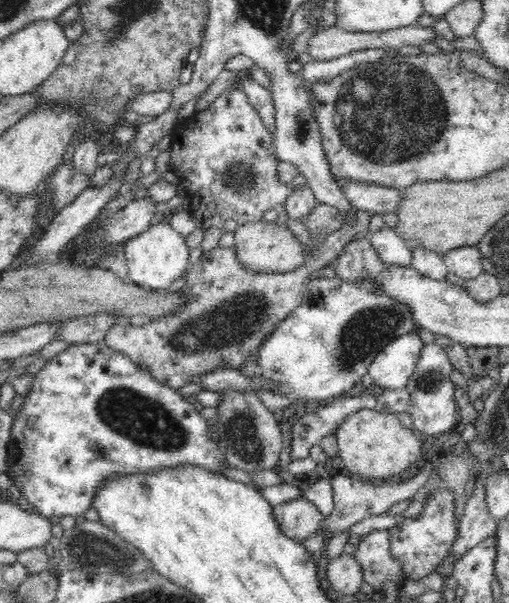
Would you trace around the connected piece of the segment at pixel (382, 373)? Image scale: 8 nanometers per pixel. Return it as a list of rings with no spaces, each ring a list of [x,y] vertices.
[[[419,330],[400,336],[374,357],[367,378],[384,390],[406,388],[416,372],[423,347]]]

